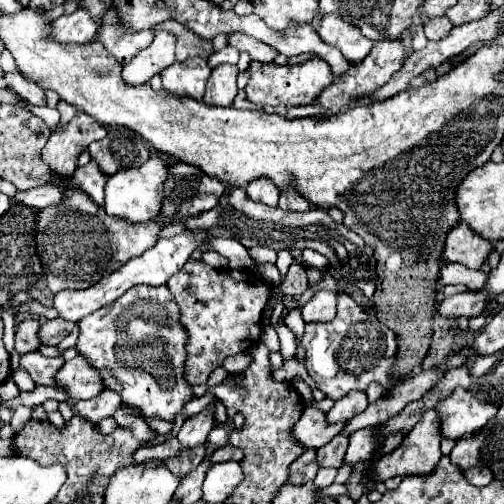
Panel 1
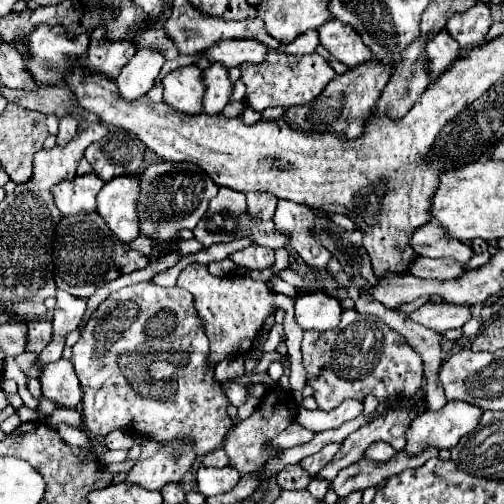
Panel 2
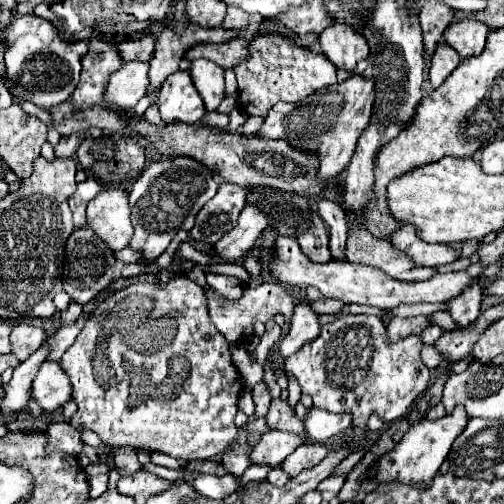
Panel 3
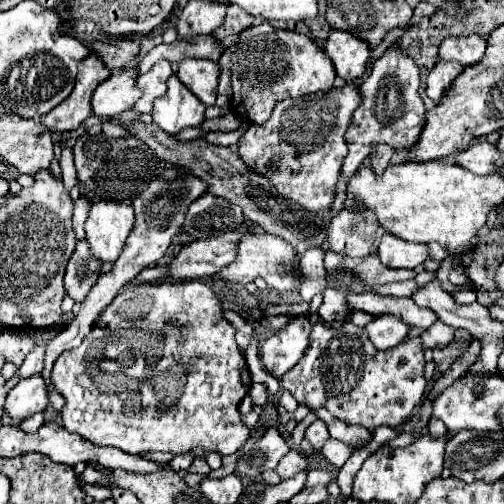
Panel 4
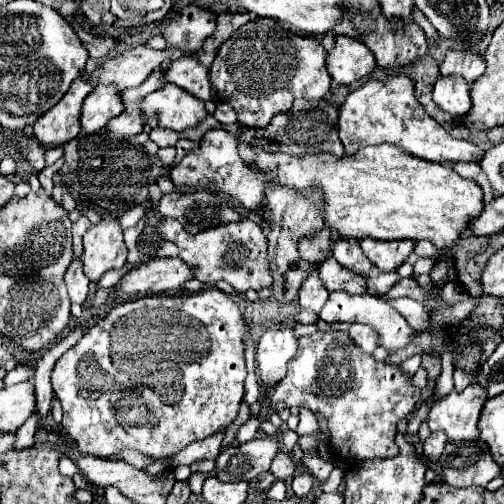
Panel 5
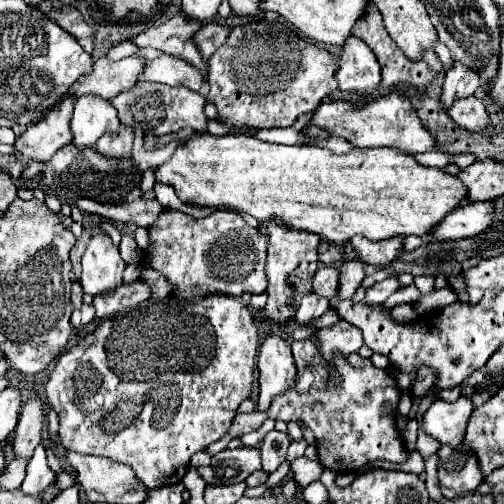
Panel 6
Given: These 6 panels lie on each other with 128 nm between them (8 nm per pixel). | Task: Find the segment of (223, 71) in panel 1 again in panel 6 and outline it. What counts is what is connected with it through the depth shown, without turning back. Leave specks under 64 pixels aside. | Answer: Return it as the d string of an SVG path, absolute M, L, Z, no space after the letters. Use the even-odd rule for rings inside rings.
M168 54L144 62L142 80L162 82L168 86L186 86L190 90L200 90L204 84L196 68L190 68L190 64L184 64L184 60L176 60Z

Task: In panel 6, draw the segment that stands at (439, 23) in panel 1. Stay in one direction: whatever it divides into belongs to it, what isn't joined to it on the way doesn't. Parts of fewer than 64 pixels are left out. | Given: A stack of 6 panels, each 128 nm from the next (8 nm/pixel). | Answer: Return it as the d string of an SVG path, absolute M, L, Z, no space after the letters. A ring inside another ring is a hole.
M474 96L460 100L460 104L452 104L452 112L448 112L448 116L468 132L484 134L488 128L488 110Z

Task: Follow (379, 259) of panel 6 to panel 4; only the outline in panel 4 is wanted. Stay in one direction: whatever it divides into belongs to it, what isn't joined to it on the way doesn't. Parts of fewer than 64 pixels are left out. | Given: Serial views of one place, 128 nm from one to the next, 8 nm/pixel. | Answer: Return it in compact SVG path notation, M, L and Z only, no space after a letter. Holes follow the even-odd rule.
M384 234L376 244L376 254L388 268L416 268L428 258L428 246L396 240L396 236Z

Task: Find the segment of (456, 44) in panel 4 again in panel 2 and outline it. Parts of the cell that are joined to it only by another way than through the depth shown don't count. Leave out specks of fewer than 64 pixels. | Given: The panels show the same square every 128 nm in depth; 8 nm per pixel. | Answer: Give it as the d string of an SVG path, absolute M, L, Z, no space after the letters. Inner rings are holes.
M476 2L468 12L452 16L446 24L446 30L460 44L460 48L466 50L484 44L490 24L490 10L484 6L484 2Z

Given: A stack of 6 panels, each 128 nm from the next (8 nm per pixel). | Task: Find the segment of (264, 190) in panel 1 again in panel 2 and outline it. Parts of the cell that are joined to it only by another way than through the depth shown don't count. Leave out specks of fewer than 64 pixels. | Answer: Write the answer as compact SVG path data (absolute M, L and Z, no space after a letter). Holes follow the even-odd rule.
M250 192L248 194L248 216L256 222L272 220L276 210L276 196L268 196L266 192Z

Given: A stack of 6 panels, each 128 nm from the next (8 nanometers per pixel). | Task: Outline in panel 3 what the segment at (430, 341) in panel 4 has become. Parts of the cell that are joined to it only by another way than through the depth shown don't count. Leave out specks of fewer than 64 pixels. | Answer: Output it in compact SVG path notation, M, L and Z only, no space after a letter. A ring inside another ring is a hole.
M473 283L463 292L460 292L456 298L448 300L448 308L450 308L450 316L454 318L454 322L464 328L470 322L474 322L480 314L480 300L482 300L482 290L477 283Z

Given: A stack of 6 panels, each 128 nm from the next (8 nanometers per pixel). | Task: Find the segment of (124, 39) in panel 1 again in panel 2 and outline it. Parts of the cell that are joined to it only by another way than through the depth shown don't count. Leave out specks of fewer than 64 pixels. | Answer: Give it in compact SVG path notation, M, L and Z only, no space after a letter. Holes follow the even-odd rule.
M96 28L90 36L90 46L84 60L84 70L90 74L102 74L108 78L116 78L120 68L136 54L136 46L132 42L112 42L106 38L104 28Z

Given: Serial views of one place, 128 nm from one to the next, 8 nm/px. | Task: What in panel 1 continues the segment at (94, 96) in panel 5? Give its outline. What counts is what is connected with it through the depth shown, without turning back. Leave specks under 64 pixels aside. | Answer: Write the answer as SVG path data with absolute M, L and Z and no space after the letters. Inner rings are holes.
M156 32L152 44L122 68L122 80L130 86L148 84L154 74L160 74L174 62L174 36L168 32Z

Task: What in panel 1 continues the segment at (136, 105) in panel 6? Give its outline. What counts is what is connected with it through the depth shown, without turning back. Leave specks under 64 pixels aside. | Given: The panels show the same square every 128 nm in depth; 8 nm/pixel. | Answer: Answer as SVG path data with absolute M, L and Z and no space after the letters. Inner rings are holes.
M192 58L184 62L174 62L160 76L166 92L174 96L190 96L194 100L202 100L210 72L212 70L208 68L204 58Z

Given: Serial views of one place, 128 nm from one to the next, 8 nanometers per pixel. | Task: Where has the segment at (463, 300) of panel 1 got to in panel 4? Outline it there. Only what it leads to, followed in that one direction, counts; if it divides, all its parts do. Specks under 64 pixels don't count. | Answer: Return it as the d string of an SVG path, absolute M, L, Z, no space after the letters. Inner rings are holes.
M376 316L364 326L364 330L368 332L370 342L378 350L388 350L394 348L408 334L410 326L406 326L402 320L394 316Z

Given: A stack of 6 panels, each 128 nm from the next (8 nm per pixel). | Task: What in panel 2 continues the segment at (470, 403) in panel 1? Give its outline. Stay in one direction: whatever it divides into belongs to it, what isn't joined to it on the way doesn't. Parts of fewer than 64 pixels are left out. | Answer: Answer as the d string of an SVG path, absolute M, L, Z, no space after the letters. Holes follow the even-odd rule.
M462 400L448 402L440 412L424 412L408 428L404 452L416 456L426 448L454 448L462 436L476 428L480 416L480 408Z

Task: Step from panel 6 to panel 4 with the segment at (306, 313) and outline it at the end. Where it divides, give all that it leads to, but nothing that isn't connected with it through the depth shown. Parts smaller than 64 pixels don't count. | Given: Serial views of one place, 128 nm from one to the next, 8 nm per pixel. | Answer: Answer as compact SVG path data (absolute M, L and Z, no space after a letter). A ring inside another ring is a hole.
M310 248L300 258L300 296L310 302L316 294L324 294L328 288L328 274L324 270L324 248Z

